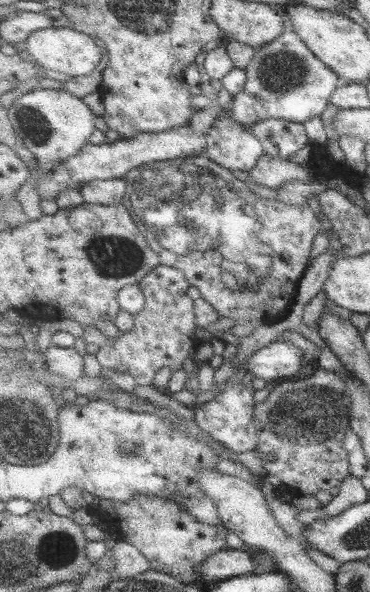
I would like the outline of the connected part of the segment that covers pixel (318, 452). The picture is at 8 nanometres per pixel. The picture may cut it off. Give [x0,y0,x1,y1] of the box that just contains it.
[255,368,353,496]

